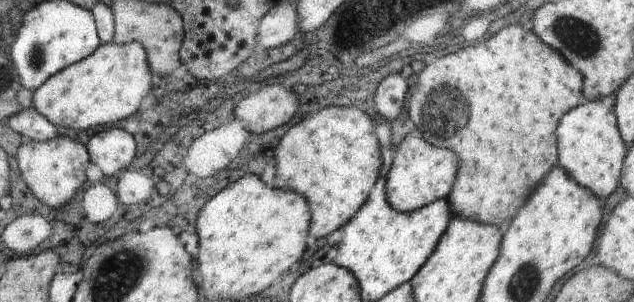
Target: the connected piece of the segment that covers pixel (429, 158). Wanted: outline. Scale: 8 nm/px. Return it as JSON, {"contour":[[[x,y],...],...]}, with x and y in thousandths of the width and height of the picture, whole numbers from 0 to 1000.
{"contour":[[[642,450],[625,480],[618,550],[610,576],[607,626],[614,679],[628,702],[653,702],[681,666],[703,656],[724,546],[724,523],[715,500],[675,477],[664,454]]]}

